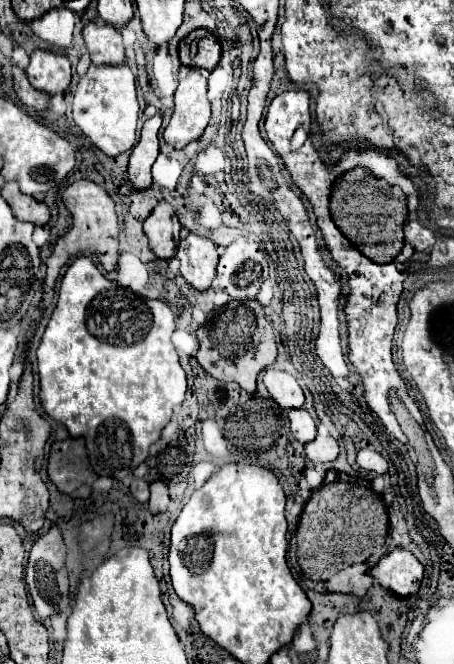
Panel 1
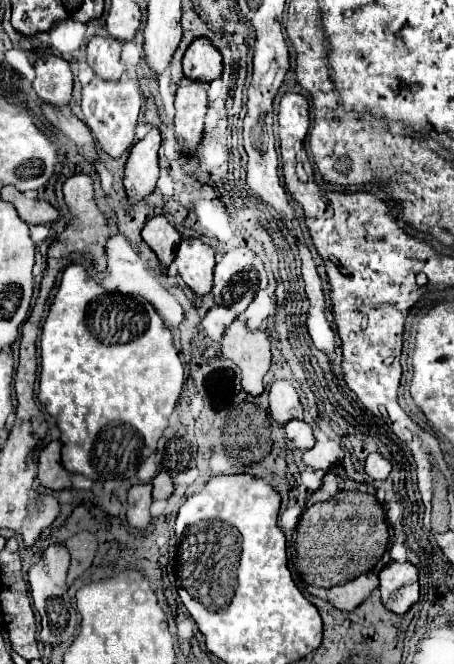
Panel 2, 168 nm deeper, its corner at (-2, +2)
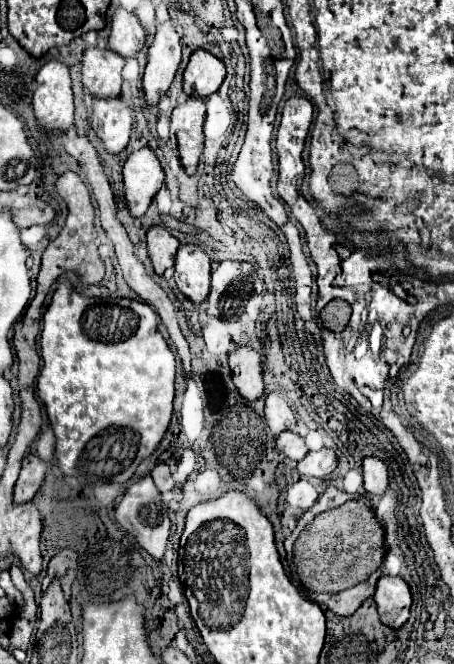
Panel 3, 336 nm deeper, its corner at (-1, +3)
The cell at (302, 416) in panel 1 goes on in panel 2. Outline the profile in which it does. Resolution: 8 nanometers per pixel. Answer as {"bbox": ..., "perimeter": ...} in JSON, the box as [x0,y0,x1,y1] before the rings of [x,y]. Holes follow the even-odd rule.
{"bbox":[286,420,314,450],"perimeter":[[[290,420],[286,424],[286,436],[298,450],[308,450],[314,446],[312,428],[302,420]]]}

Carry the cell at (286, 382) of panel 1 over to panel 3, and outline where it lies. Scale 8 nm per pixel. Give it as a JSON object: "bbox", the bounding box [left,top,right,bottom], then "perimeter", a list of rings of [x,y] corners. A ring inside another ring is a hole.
{"bbox":[265,391,295,435],"perimeter":[[[277,391],[269,393],[265,399],[265,421],[273,435],[279,435],[281,431],[293,431],[295,429],[295,411],[289,403],[289,399]]]}

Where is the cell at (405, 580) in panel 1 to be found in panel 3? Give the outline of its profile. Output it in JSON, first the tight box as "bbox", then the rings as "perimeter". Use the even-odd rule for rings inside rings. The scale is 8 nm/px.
{"bbox":[375,575,411,629],"perimeter":[[[383,575],[377,581],[375,603],[381,617],[381,623],[397,629],[409,619],[411,609],[411,591],[403,577]]]}

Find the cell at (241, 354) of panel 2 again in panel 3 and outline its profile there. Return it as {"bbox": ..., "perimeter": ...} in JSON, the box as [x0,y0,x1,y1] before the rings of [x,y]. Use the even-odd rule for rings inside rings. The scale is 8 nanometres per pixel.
{"bbox":[229,345,263,401],"perimeter":[[[251,345],[237,347],[229,355],[229,367],[233,371],[233,383],[237,391],[247,401],[255,401],[263,395],[263,369],[261,369],[261,353],[257,353]]]}

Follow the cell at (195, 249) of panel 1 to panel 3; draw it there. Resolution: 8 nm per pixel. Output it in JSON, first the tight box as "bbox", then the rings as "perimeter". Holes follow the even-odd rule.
{"bbox":[175,245,211,303],"perimeter":[[[183,245],[175,259],[175,283],[193,301],[203,303],[209,295],[211,259],[197,245]]]}

